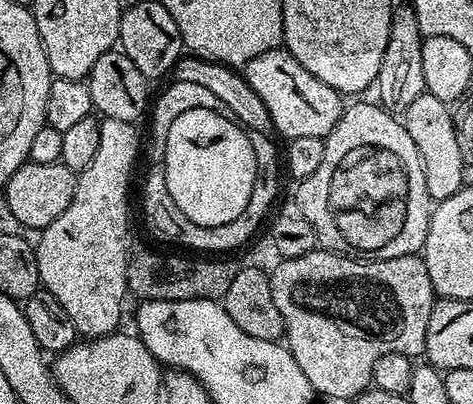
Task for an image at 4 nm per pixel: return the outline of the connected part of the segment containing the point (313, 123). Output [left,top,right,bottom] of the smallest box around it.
[242,47,346,140]

